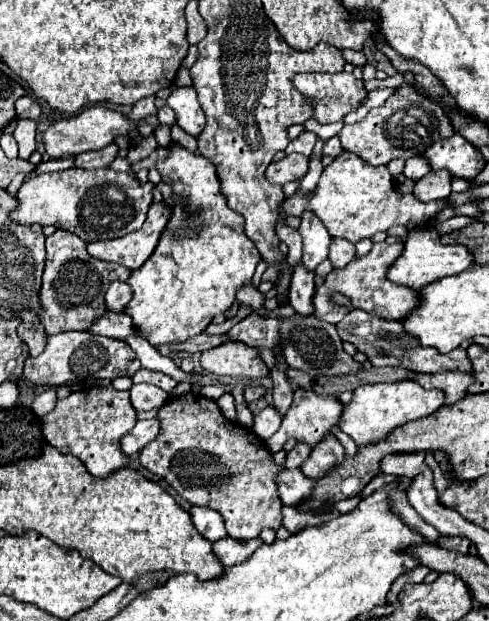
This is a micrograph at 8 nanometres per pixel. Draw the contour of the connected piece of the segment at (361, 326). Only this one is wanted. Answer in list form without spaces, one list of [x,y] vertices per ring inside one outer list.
[[[351,309],[339,323],[337,323],[337,333],[343,341],[353,343],[361,353],[369,357],[369,361],[375,367],[403,367],[403,369],[413,369],[421,373],[439,373],[439,371],[461,371],[461,373],[471,373],[471,363],[467,357],[465,349],[453,349],[451,353],[443,355],[437,349],[423,347],[419,345],[419,339],[411,337],[401,321],[387,321],[375,315],[369,315],[365,311],[355,311]]]

